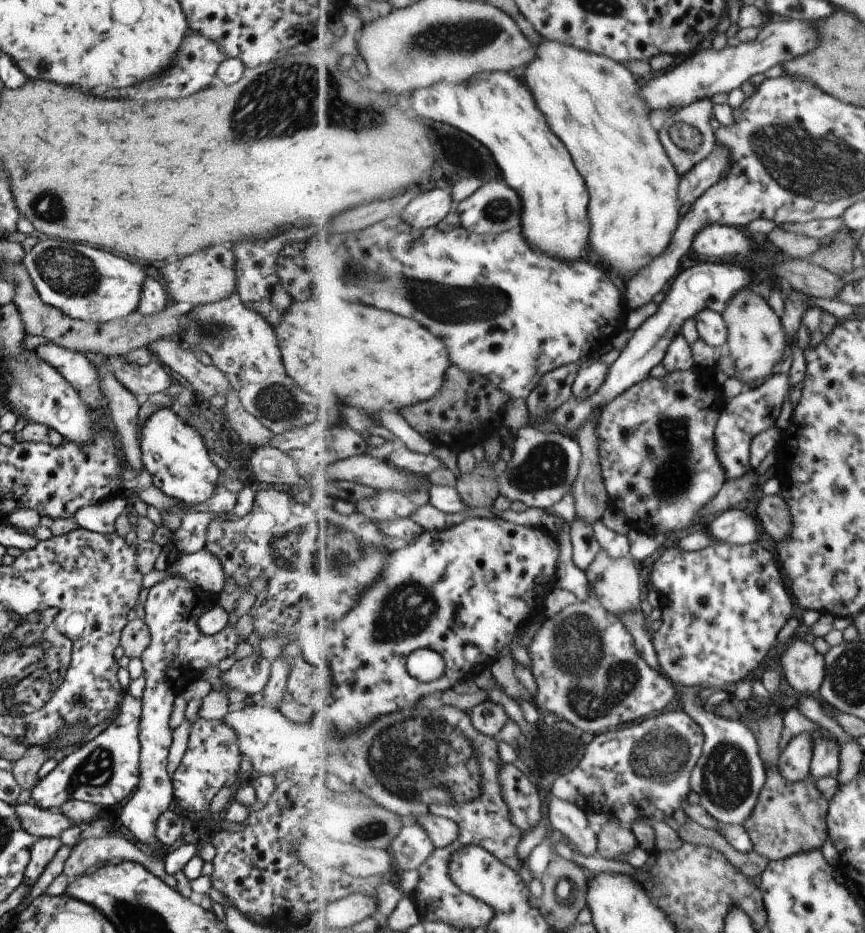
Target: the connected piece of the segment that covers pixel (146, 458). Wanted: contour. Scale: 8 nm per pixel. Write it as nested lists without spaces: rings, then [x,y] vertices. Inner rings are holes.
[[[170,407],[158,408],[145,419],[139,428],[138,445],[142,468],[166,497],[188,505],[202,503],[215,494],[219,471],[209,459],[202,436]]]

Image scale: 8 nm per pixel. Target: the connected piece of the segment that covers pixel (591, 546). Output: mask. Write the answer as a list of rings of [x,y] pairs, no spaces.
[[[576,514],[574,521],[569,526],[574,561],[579,565],[581,570],[586,571],[599,554],[602,546],[596,539],[596,532],[593,530],[593,526],[583,517]]]

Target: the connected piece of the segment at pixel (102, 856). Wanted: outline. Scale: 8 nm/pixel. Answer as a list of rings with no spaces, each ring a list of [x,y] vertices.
[[[115,835],[79,840],[72,846],[68,859],[63,863],[62,873],[68,880],[72,880],[93,870],[99,863],[119,860],[139,863],[165,885],[176,890],[177,880],[171,874],[164,872],[164,864],[161,860],[141,852],[135,844]]]

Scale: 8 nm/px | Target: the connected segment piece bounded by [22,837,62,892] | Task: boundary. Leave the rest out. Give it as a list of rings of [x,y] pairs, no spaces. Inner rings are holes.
[[[41,837],[40,839],[36,839],[36,841],[32,844],[32,847],[30,848],[30,859],[28,860],[26,867],[24,868],[24,875],[22,878],[22,883],[28,887],[27,892],[29,892],[29,887],[32,887],[35,884],[35,881],[38,879],[38,876],[41,876],[41,872],[43,872],[43,869],[48,865],[48,862],[53,858],[55,851],[61,845],[62,843],[61,841],[59,841],[58,837]]]

